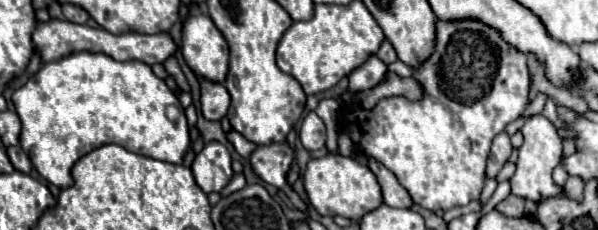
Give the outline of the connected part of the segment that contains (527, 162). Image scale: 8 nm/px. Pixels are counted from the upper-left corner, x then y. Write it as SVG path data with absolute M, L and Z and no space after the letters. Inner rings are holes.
M532 116L526 120L522 126L524 134L524 144L518 150L518 162L516 162L516 172L510 178L512 184L512 194L520 196L524 200L534 200L534 202L544 202L548 198L560 198L564 196L564 186L558 186L552 180L552 170L558 166L562 158L562 138L556 132L556 126L544 118L544 116Z

